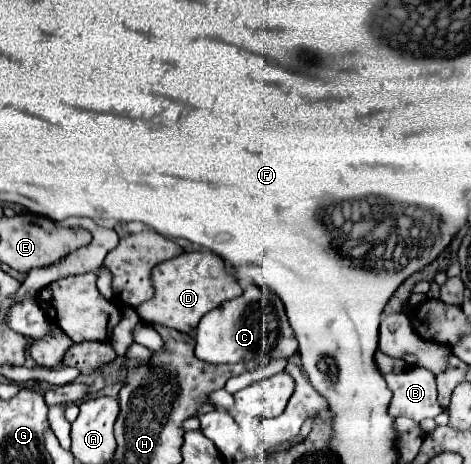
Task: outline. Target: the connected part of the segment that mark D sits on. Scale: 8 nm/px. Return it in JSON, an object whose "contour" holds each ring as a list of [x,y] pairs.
{"contour":[[[182,252],[178,258],[164,260],[152,268],[150,282],[154,284],[154,296],[138,306],[138,316],[146,324],[158,322],[190,336],[194,336],[196,326],[206,312],[242,294],[234,272],[214,252]]]}

